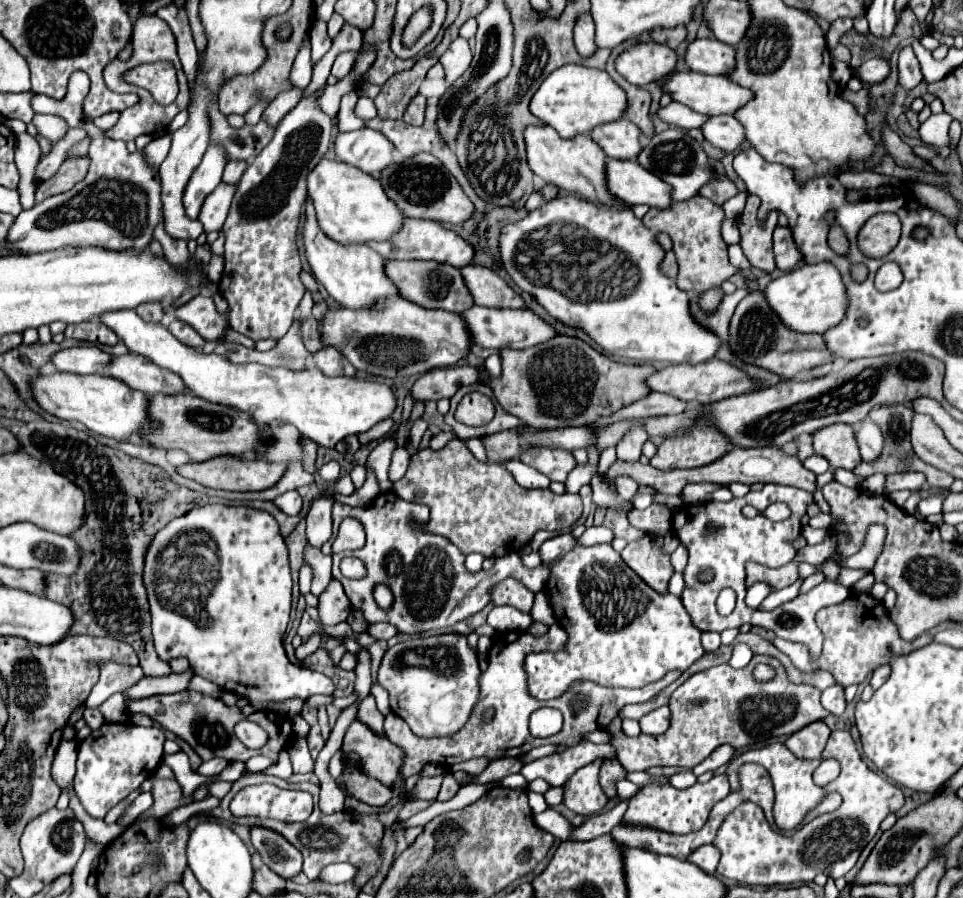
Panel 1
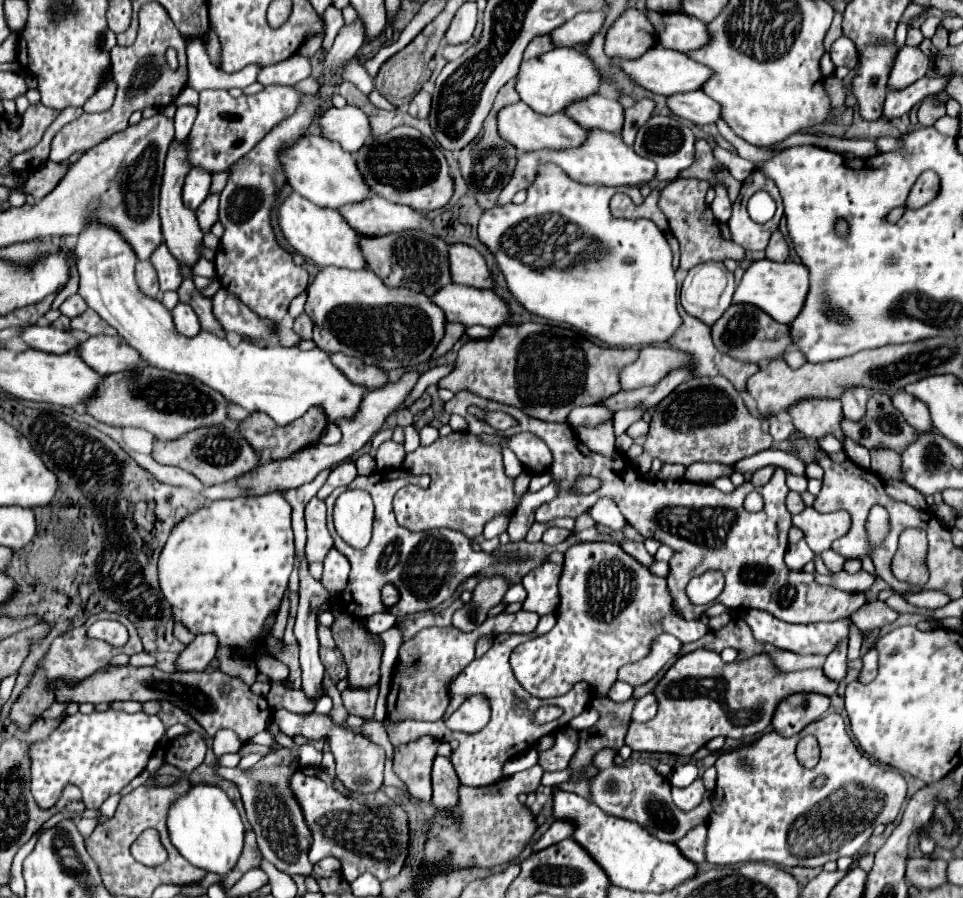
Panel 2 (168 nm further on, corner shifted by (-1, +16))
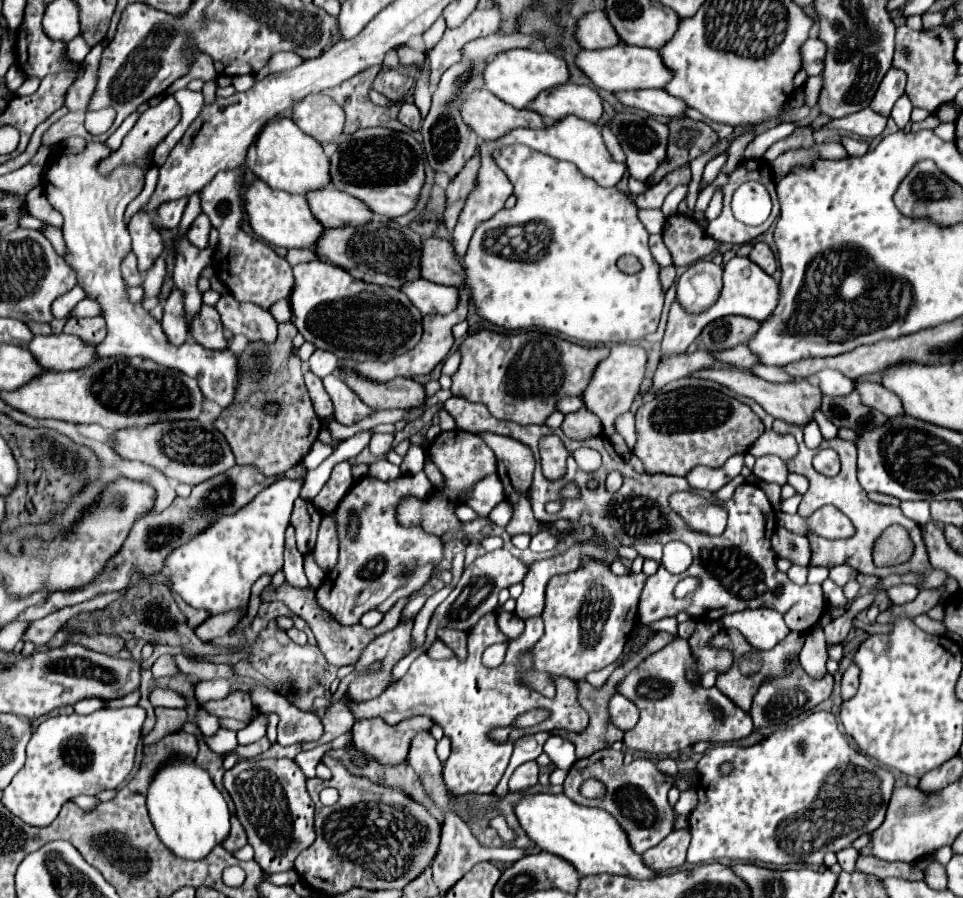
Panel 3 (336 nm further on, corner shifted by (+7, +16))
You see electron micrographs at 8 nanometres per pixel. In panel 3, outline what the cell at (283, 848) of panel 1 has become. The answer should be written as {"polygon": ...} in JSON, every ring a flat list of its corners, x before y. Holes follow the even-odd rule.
{"polygon":[[260,758,240,760,224,774,236,816,242,822,248,844,254,848,254,860,266,874,286,872,294,868,296,856,316,840,314,832,314,802,306,790,306,776,294,760]]}

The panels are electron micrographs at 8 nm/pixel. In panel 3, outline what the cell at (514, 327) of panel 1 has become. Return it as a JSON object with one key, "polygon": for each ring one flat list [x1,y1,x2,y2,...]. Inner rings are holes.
{"polygon":[[424,278,410,280,400,286,400,290,410,298,410,302,422,312,422,314,434,314,434,312,452,312,456,308,456,288,432,284]]}

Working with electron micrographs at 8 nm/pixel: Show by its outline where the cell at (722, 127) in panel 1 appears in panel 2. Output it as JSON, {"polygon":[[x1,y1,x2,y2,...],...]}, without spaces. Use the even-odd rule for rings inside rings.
{"polygon":[[686,92,686,94,676,94,668,98,668,108,680,116,686,118,694,124,716,124,722,118,722,106,716,104,710,96,704,92]]}

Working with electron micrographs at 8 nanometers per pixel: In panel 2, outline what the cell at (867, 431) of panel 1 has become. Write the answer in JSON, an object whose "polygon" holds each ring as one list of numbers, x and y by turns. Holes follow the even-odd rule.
{"polygon":[[854,388,852,392,844,392,842,400,842,408,844,408,844,416,852,422,860,422,866,414,866,402,868,402,868,392,864,392,864,388]]}

